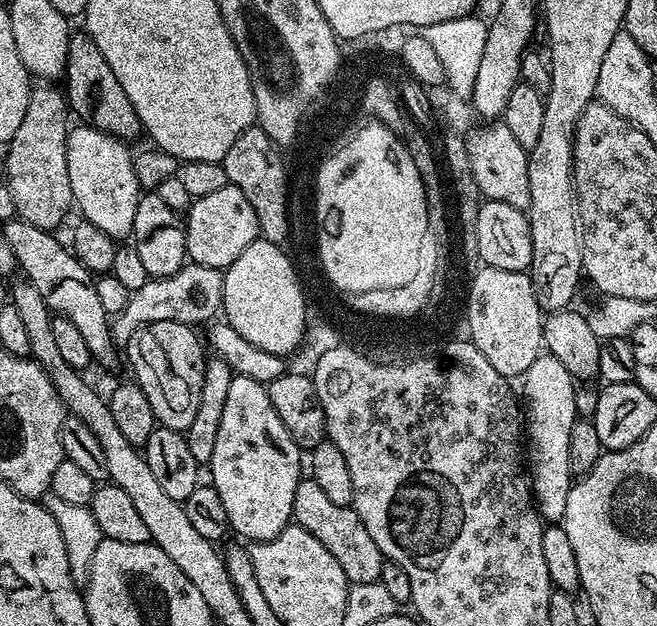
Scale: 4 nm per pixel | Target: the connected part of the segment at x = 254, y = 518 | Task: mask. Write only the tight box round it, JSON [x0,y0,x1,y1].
[210,375,302,542]

